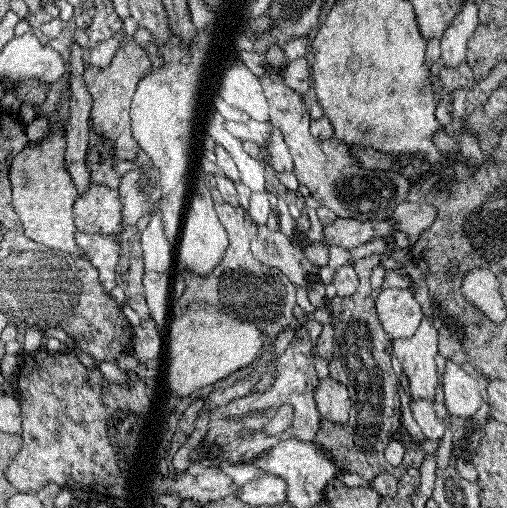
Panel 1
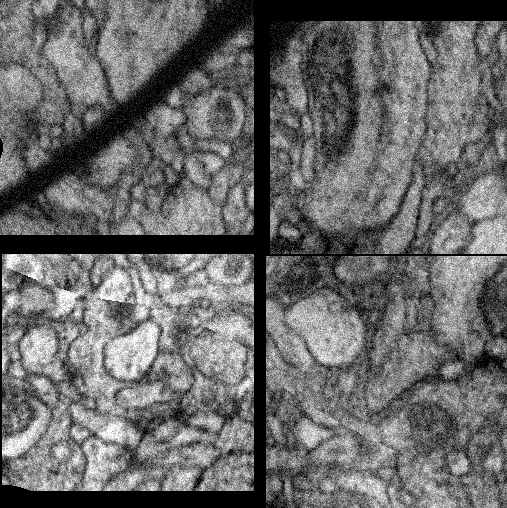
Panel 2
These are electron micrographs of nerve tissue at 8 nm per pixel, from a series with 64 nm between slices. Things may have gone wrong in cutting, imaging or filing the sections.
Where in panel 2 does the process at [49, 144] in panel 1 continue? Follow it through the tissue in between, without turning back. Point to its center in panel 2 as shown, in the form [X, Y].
[458, 274]

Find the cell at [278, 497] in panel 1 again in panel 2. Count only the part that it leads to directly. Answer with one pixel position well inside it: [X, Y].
[178, 483]

